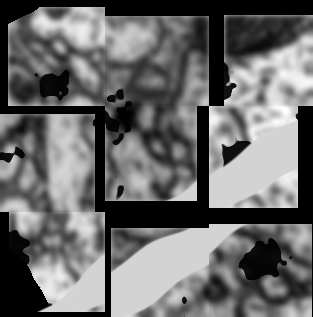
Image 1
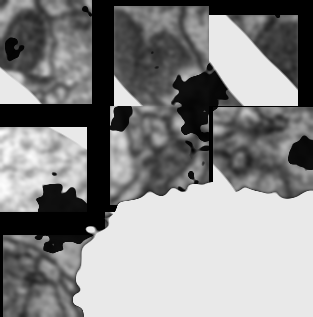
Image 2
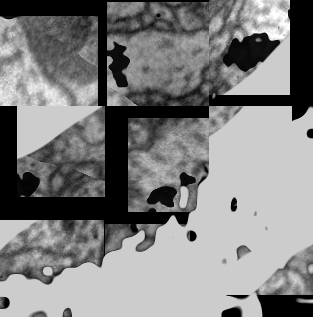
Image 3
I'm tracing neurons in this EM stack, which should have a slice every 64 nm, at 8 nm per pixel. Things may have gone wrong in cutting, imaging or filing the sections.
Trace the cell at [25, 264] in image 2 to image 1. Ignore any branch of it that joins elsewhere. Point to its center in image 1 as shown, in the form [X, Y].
[118, 248]

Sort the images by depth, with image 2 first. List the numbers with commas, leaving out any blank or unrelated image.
2, 3, 1

